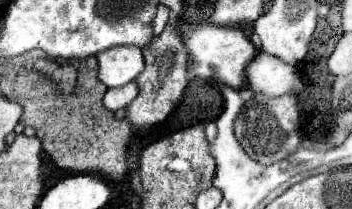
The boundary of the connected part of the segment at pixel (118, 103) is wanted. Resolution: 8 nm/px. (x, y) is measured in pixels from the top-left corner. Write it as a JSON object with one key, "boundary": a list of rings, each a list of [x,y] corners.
{"boundary":[[[128,82],[126,86],[120,86],[120,88],[110,88],[104,96],[104,106],[112,112],[126,108],[138,96],[138,90],[140,88],[136,82]]]}

